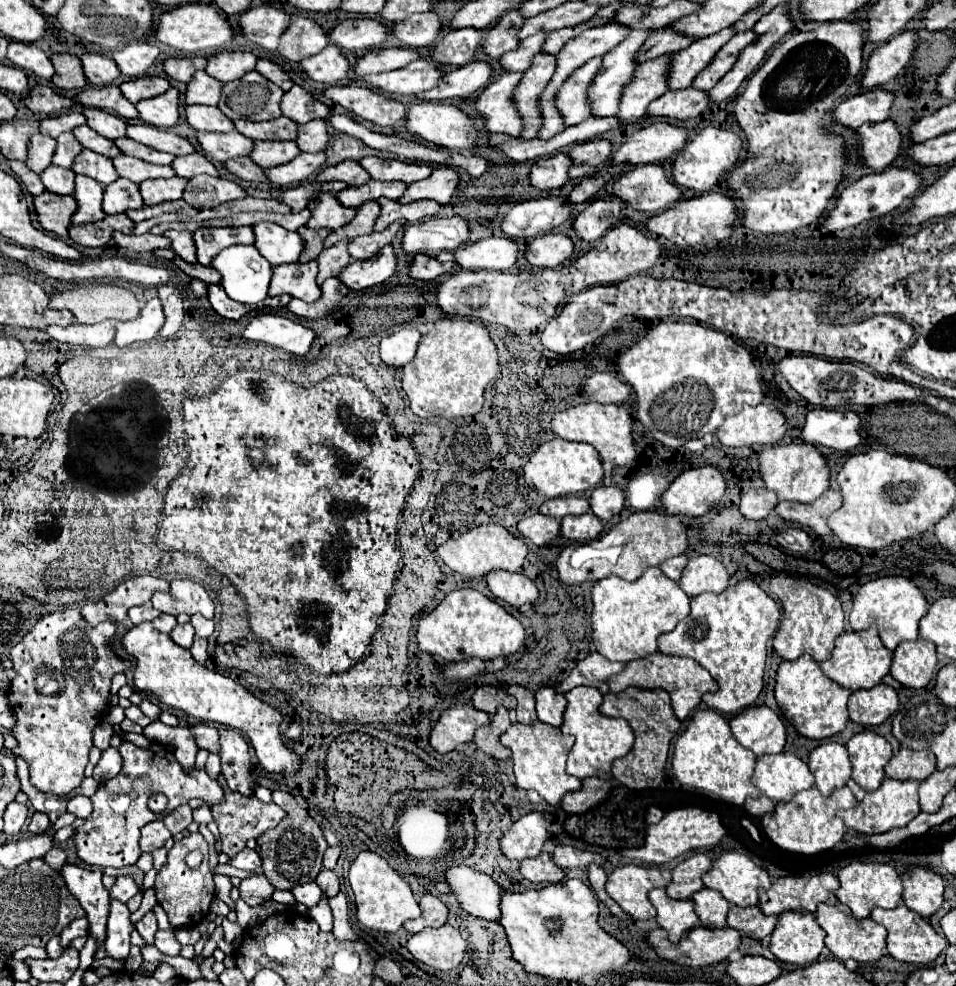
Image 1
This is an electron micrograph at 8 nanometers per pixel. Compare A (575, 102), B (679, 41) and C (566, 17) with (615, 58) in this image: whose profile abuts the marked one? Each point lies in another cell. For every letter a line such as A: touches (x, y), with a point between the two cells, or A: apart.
A: touches (591, 84)
B: touches (642, 46)
C: apart

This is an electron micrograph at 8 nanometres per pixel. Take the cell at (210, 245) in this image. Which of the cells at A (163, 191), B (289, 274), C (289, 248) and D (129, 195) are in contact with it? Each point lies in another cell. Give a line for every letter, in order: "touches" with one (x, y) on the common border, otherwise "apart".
A: apart
B: apart
C: touches (254, 234)
D: apart

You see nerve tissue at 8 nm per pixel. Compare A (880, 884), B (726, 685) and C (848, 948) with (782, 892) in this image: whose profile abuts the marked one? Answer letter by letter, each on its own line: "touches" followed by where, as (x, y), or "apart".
A: touches (837, 888)
B: apart
C: touches (824, 903)

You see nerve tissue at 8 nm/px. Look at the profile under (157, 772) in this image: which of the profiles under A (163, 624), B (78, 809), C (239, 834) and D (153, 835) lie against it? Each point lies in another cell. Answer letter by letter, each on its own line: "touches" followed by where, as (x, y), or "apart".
A: apart
B: touches (91, 809)
C: touches (223, 793)
D: touches (141, 830)

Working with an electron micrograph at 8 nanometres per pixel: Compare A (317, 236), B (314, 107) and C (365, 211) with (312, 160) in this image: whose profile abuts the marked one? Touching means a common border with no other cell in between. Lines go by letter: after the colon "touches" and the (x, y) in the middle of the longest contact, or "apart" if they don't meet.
A: apart
B: apart
C: apart

